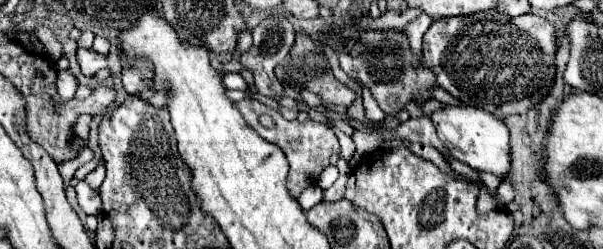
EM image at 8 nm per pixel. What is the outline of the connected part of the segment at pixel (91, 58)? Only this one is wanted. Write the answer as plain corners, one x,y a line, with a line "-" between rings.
78,49
76,59
78,59
78,65
80,65
82,73
84,73
88,79
90,79
96,71
108,67
106,57
96,57
96,53
90,53
90,49

